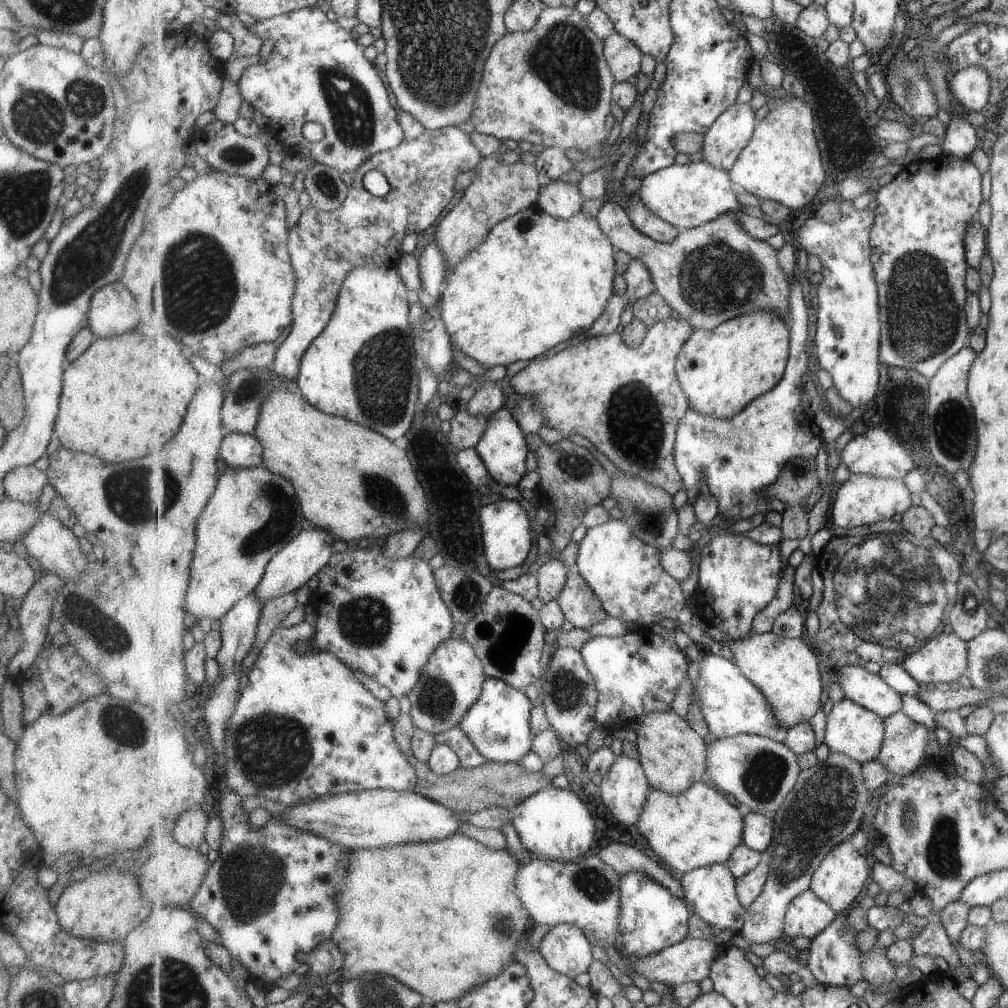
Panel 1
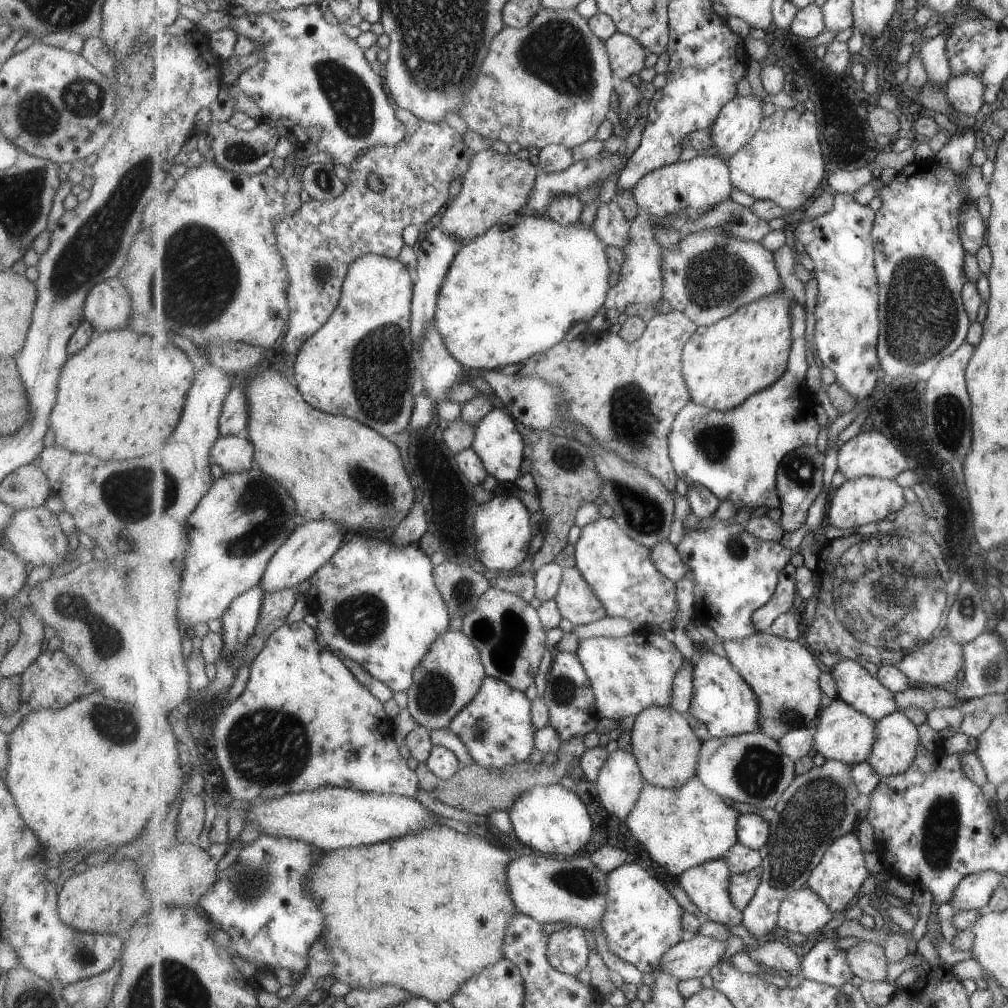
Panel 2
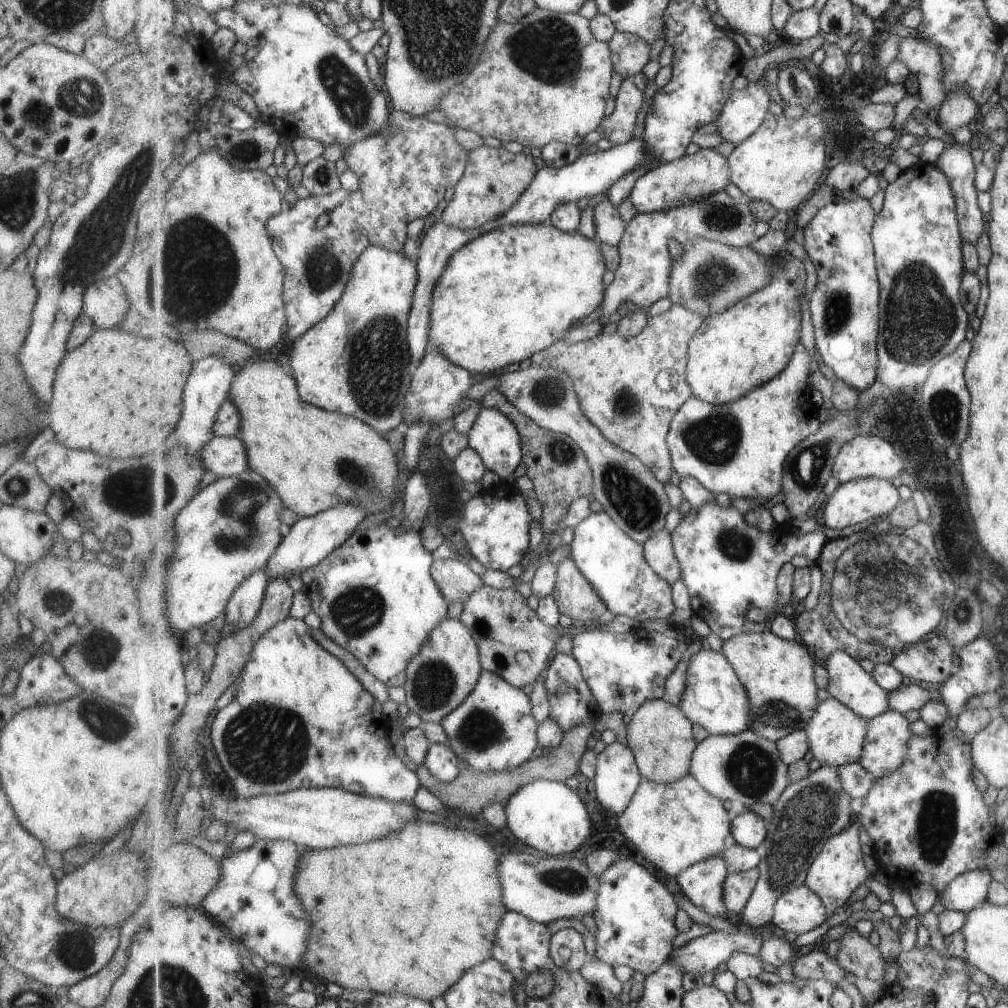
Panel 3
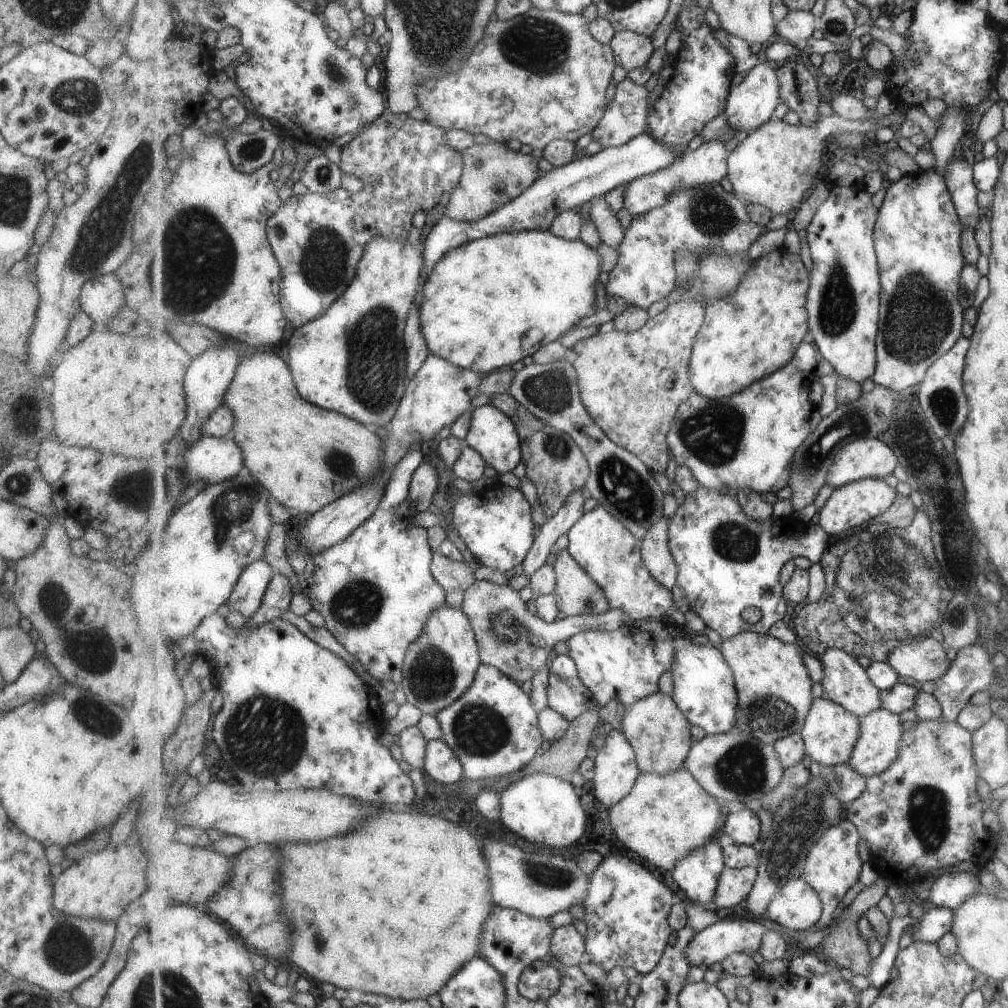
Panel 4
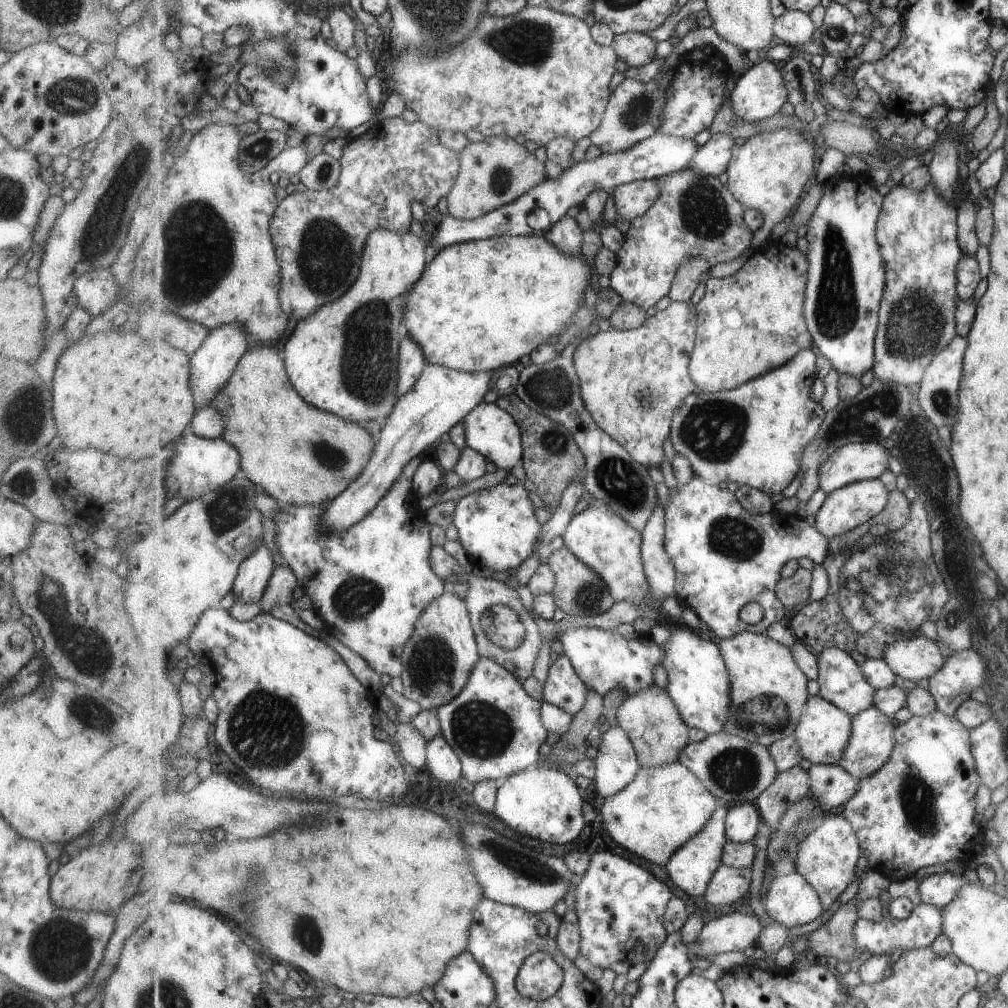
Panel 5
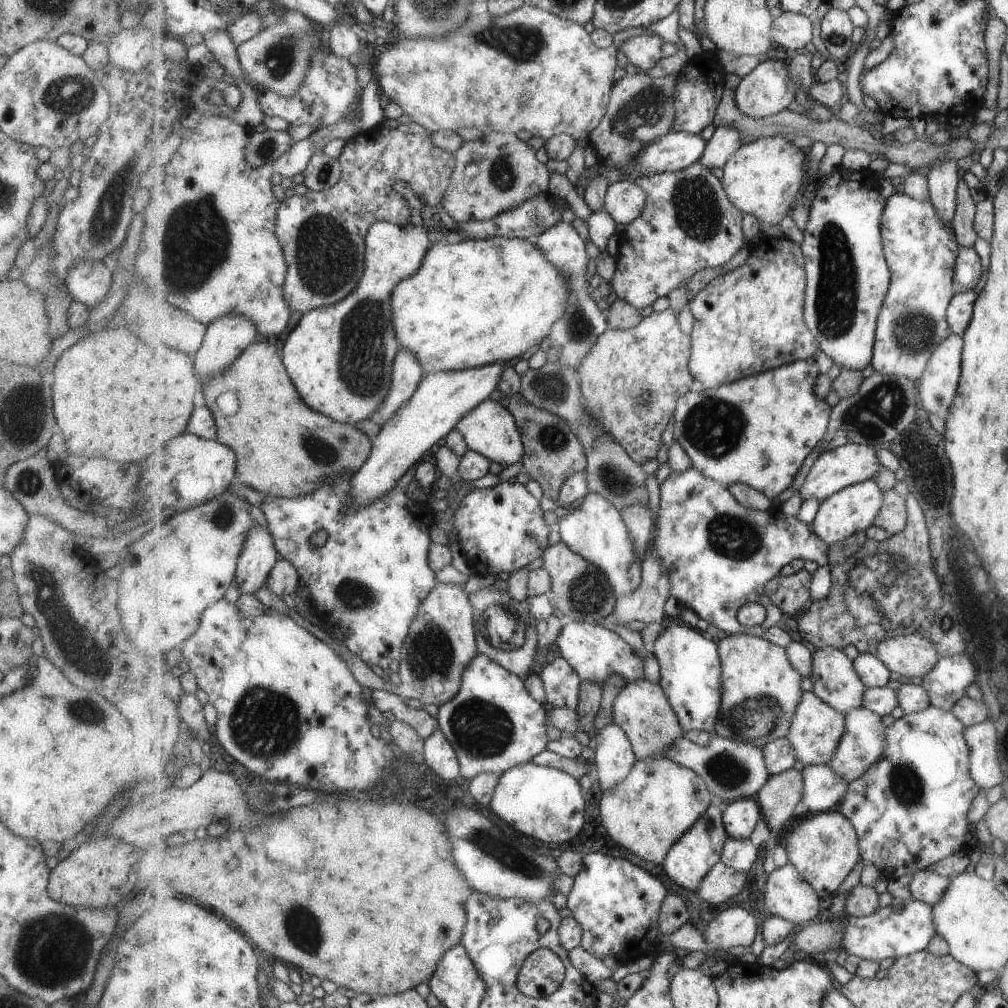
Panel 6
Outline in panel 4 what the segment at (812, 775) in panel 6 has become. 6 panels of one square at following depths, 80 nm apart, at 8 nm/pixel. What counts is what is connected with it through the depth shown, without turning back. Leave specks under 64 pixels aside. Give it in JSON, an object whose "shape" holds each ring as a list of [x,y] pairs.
{"shape":[[[814,761],[810,765],[810,771],[813,775],[821,775],[828,780],[830,789],[843,802],[853,802],[859,798],[868,785],[868,776],[863,776],[857,769],[854,769],[849,763],[838,765],[824,765]]]}

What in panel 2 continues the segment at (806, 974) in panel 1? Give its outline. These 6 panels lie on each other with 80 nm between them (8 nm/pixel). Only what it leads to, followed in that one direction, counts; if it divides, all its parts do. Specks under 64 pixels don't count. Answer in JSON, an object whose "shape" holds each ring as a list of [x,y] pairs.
{"shape":[[[779,936],[760,945],[757,950],[749,952],[751,958],[763,962],[767,967],[783,970],[790,975],[799,975],[801,972],[802,958],[797,956],[787,941],[782,941]]]}

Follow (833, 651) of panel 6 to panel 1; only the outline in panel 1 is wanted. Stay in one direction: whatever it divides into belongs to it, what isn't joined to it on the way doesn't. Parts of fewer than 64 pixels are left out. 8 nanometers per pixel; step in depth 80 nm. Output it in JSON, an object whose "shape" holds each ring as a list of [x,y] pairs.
{"shape":[[[859,664],[840,667],[836,678],[845,692],[845,699],[852,700],[883,719],[903,708],[903,696],[893,690],[880,674],[871,674]]]}

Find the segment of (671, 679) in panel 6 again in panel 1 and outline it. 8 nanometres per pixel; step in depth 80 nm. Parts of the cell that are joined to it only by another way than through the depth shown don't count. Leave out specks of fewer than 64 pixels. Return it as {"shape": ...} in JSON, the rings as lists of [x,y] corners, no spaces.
{"shape":[[[711,653],[703,655],[696,684],[697,704],[710,727],[710,733],[716,737],[735,737],[739,734],[757,734],[773,738],[784,743],[787,728],[777,722],[773,709],[765,694],[743,674],[741,668],[731,659]]]}

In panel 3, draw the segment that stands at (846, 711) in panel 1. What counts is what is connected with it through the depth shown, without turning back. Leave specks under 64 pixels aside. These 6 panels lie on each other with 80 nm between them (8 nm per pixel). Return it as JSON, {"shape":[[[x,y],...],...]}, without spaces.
{"shape":[[[829,696],[817,707],[815,716],[806,728],[810,750],[822,763],[841,766],[859,761],[868,740],[869,721],[845,703]]]}

